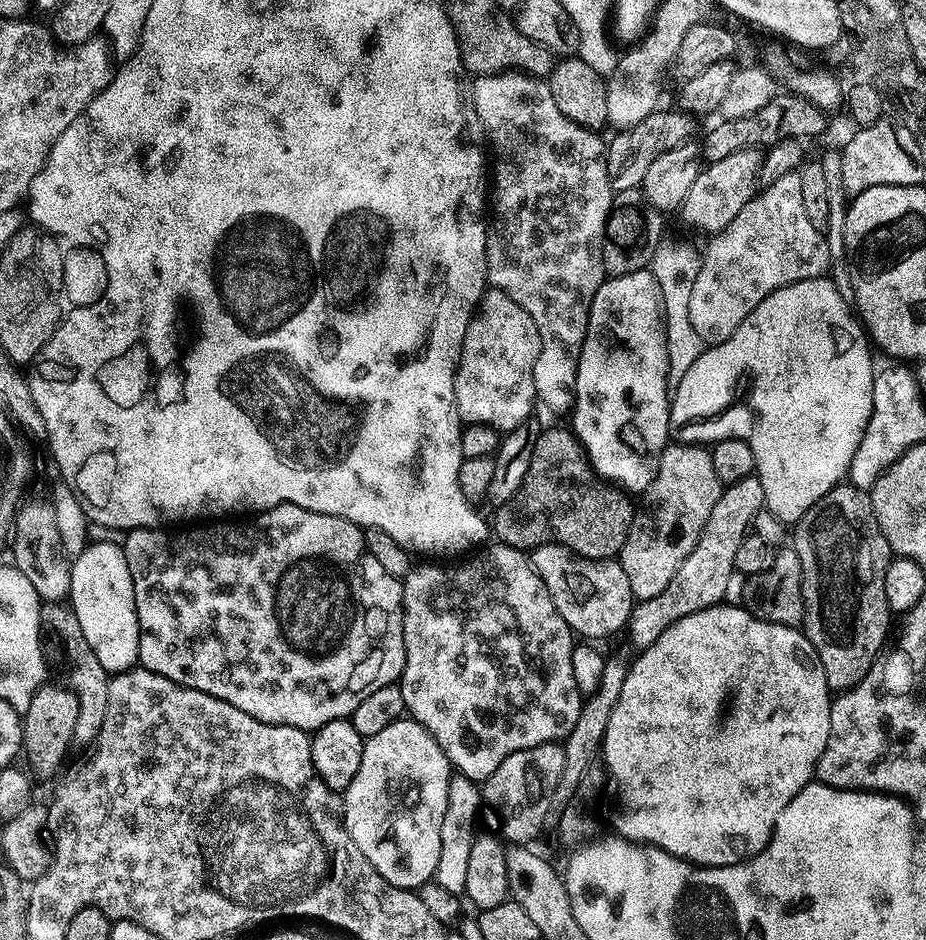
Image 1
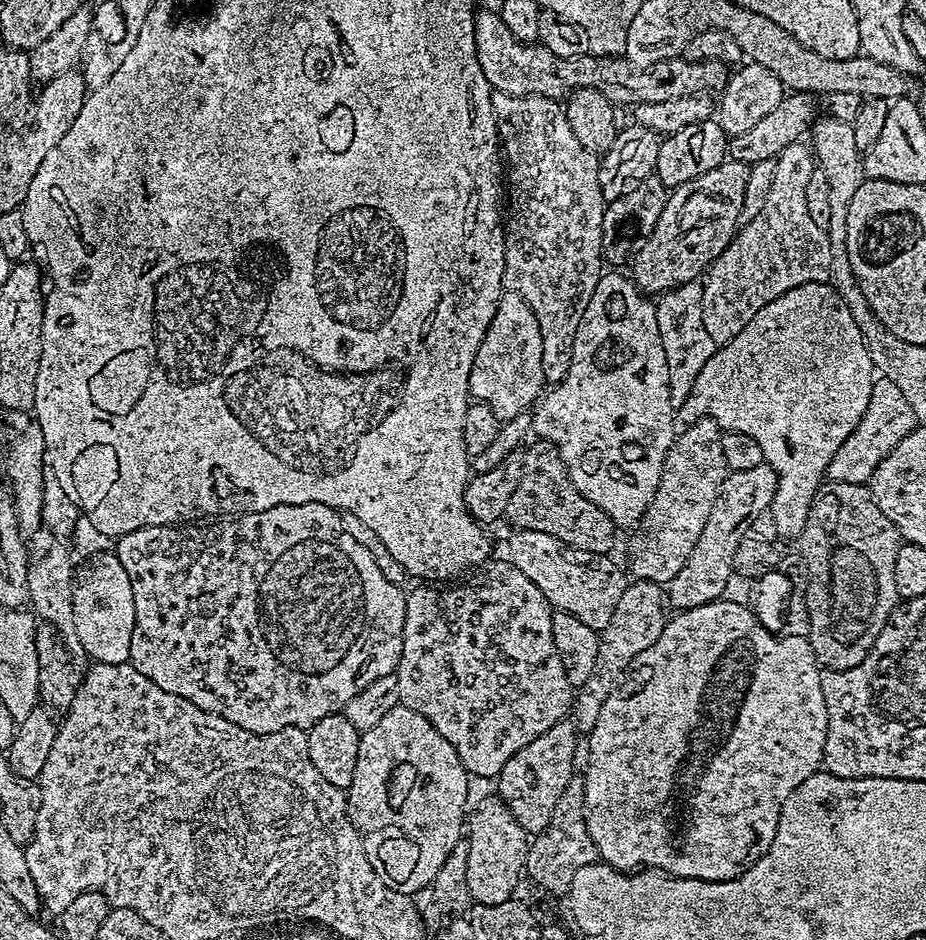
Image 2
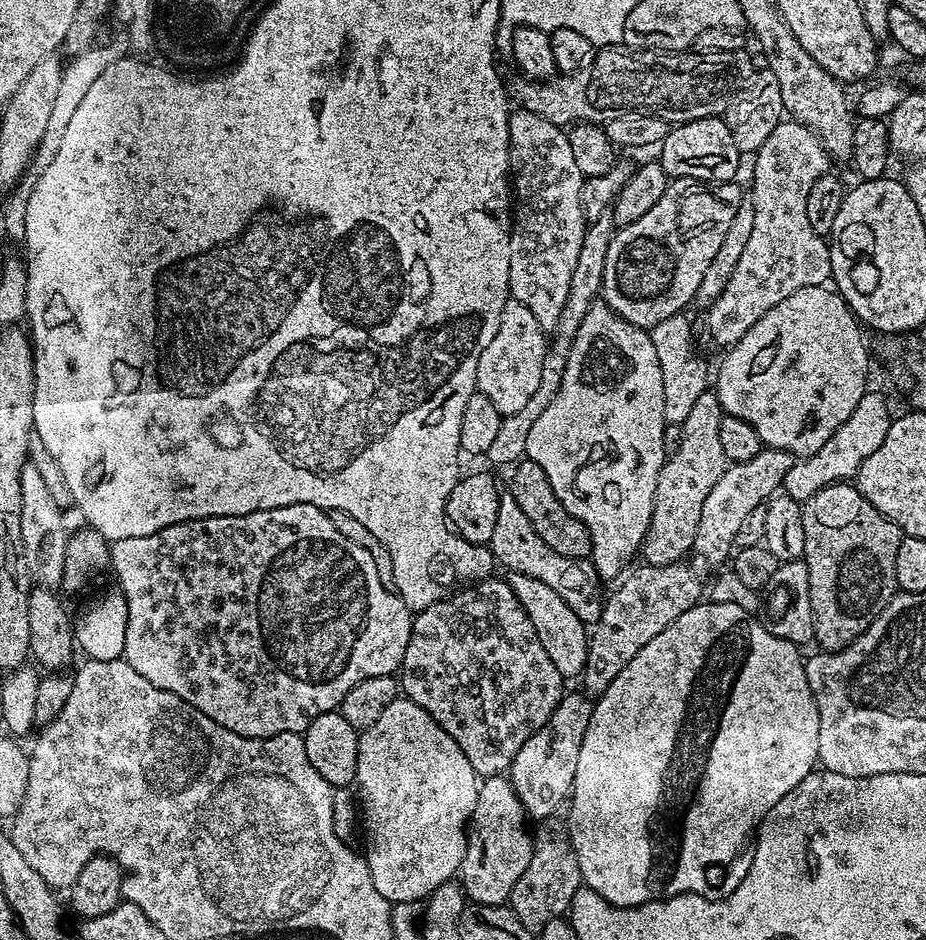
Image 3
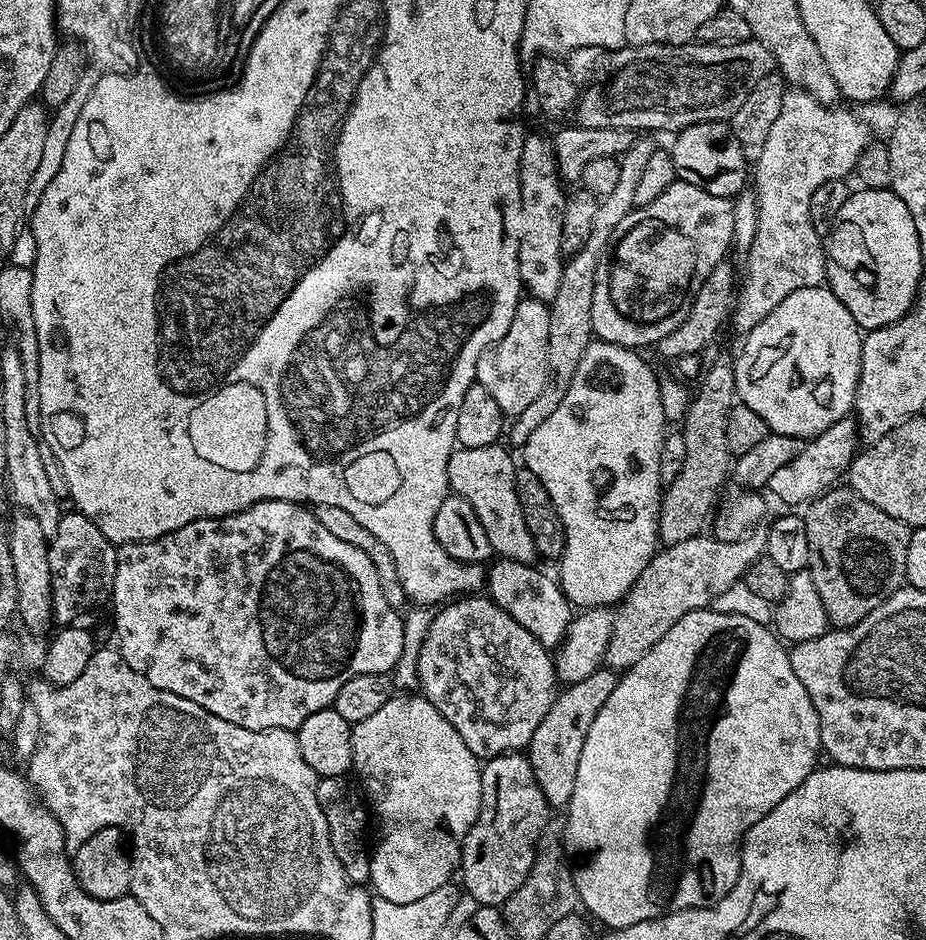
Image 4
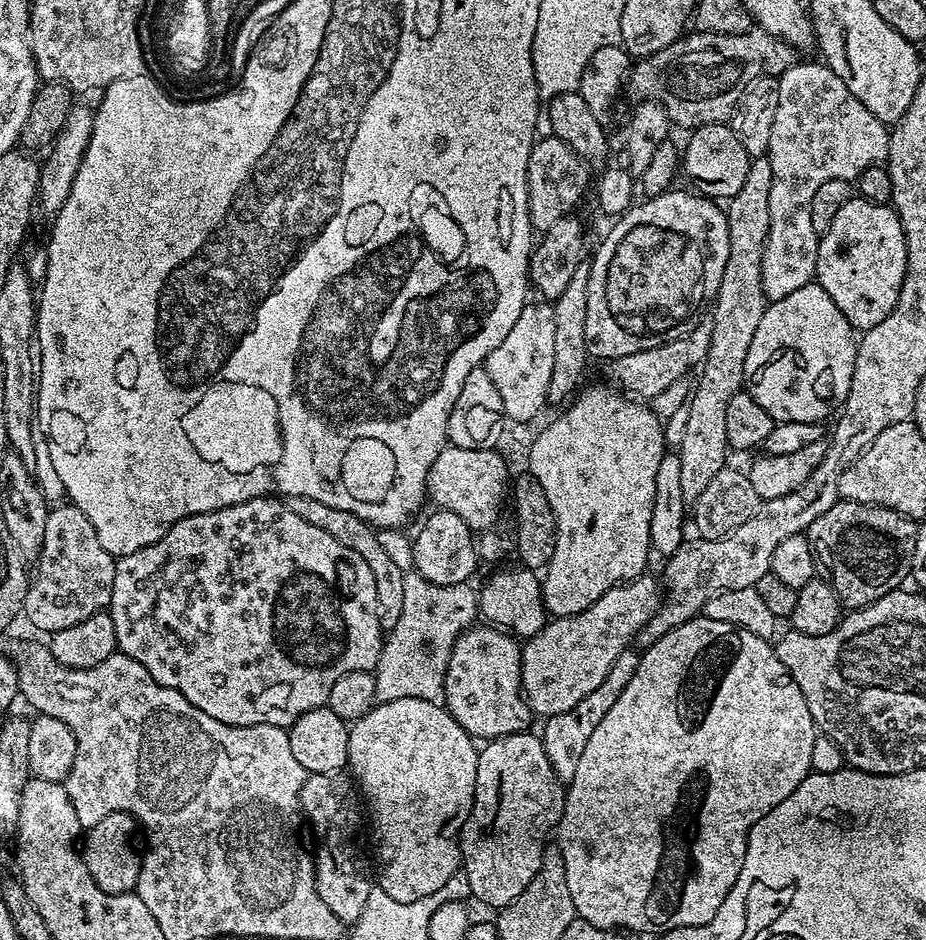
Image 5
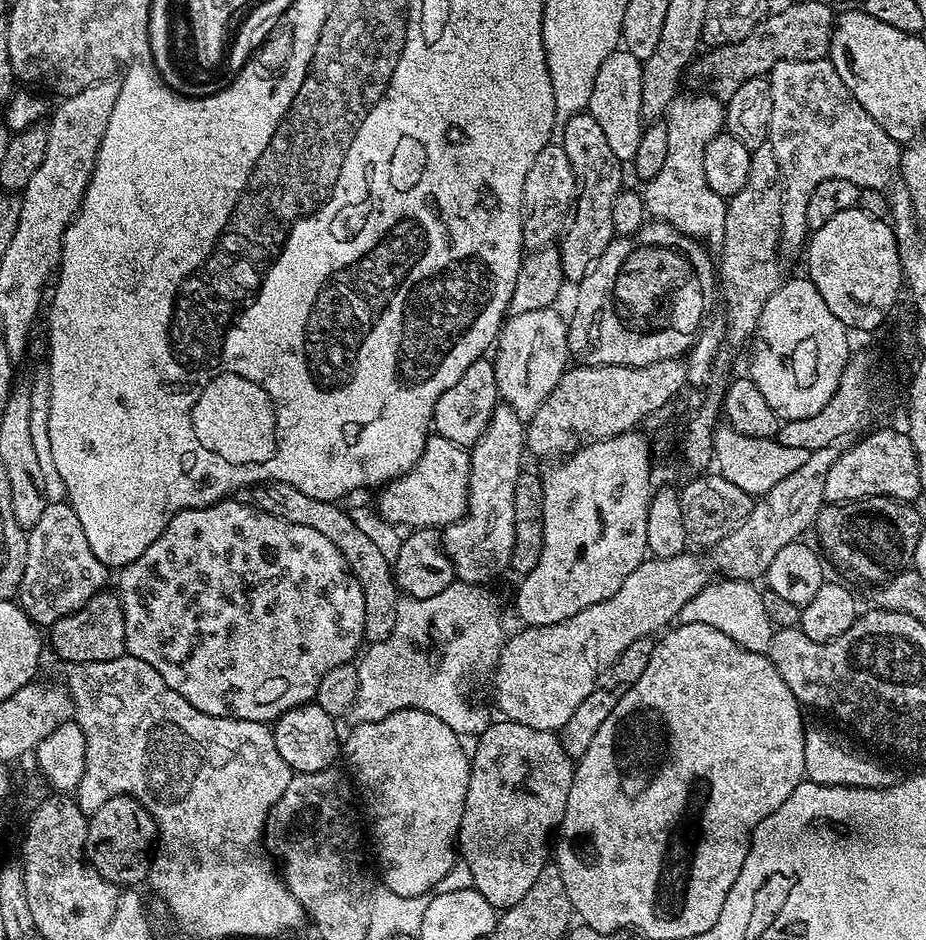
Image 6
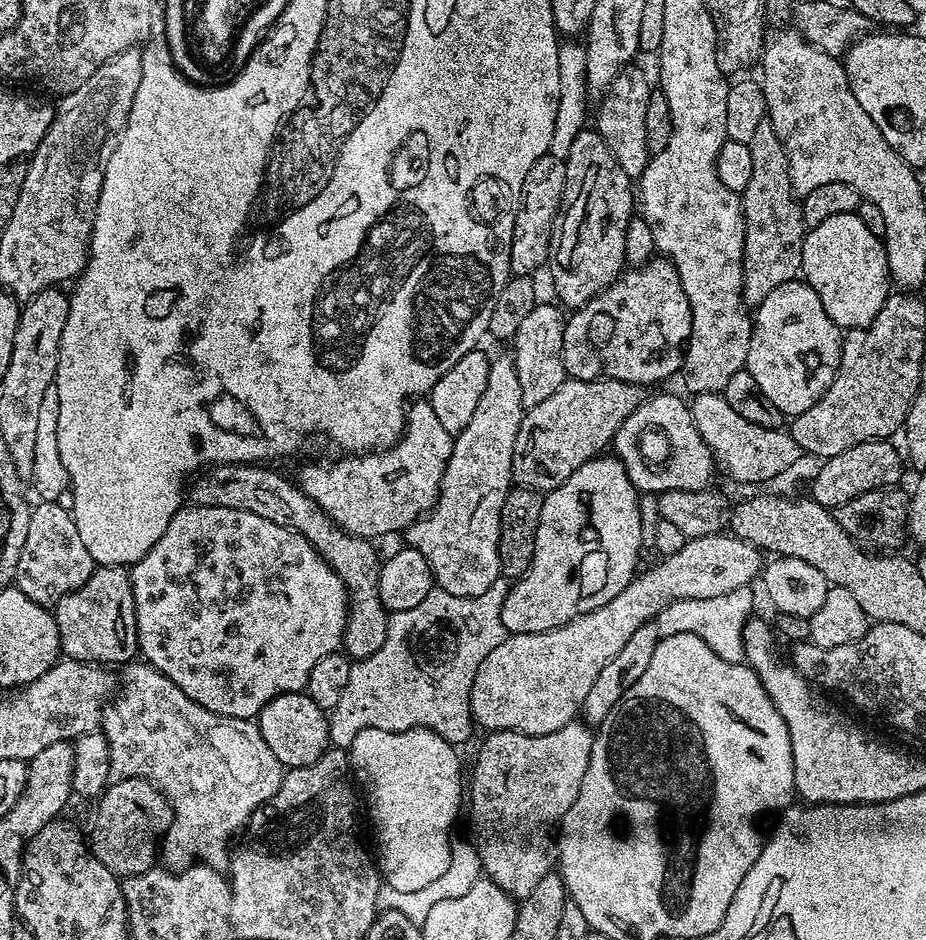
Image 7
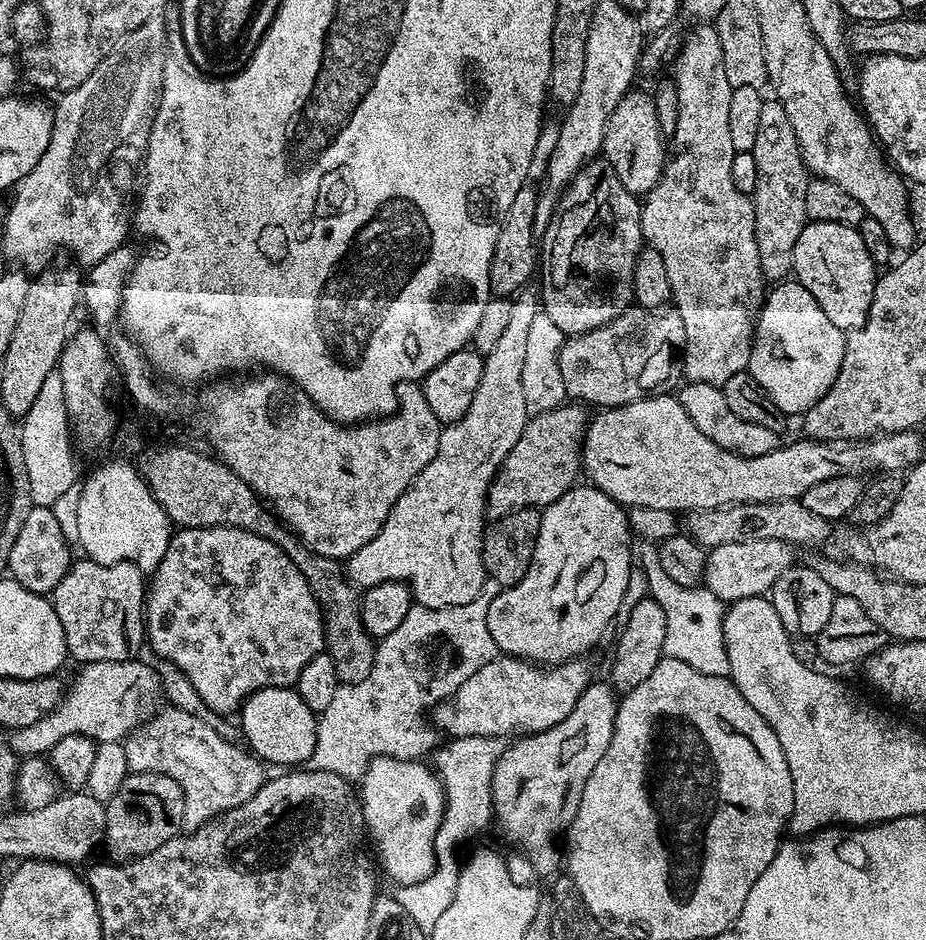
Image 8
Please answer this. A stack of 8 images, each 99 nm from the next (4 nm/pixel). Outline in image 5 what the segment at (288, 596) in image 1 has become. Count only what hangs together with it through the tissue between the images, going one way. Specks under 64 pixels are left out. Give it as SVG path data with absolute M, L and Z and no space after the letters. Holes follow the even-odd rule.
M259 496L241 504L226 506L222 510L214 510L206 514L194 514L193 516L182 518L174 526L170 526L170 530L166 530L166 534L162 534L162 538L158 538L158 542L154 542L150 546L142 546L142 550L134 550L134 554L126 554L119 557L116 561L116 568L112 573L114 574L114 590L110 594L110 602L106 611L114 622L117 649L123 652L124 655L134 658L134 662L146 666L150 678L154 678L154 682L158 682L162 688L178 690L178 694L182 694L182 698L186 698L186 702L198 706L198 710L202 710L202 714L210 714L210 718L218 718L218 722L226 722L230 726L269 724L270 726L289 729L293 722L302 714L327 705L330 689L334 687L334 682L338 682L338 678L342 678L346 674L354 674L355 672L372 672L375 669L378 658L382 654L386 632L385 629L381 628L380 619L378 618L376 587L374 586L374 574L370 574L370 566L366 566L366 562L362 562L362 558L358 558L358 554L354 554L354 550L346 550L346 546L342 546L342 542L337 542L335 538L330 538L330 534L326 534L326 530L318 530L318 526L310 526L310 522L305 522L304 519L298 518L298 514L294 514L294 510L290 510L287 503L280 498Z

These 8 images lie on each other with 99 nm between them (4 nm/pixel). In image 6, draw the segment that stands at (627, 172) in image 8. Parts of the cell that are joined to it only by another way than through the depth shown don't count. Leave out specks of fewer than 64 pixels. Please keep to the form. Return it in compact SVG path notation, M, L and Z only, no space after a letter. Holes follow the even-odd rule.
M623 50L611 52L606 58L606 62L602 62L602 66L598 66L598 78L594 78L594 90L590 90L590 102L586 111L592 115L594 122L598 122L598 126L602 126L602 134L606 134L606 142L610 146L610 150L614 150L614 154L618 154L618 158L622 162L630 162L634 158L634 154L638 154L638 142L642 131L642 70L643 63L634 58L634 54Z

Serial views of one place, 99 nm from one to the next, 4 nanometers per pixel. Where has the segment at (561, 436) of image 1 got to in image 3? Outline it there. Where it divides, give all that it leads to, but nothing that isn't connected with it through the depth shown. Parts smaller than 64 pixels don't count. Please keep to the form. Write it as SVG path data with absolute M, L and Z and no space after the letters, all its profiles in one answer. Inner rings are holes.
M523 459L515 465L516 473L512 476L512 488L510 495L522 506L526 518L530 518L530 526L538 530L538 538L546 542L558 554L566 558L582 560L592 555L592 535L588 532L588 527L581 522L577 516L570 514L562 502L558 502L558 494L554 494L554 486L550 486L550 478L546 478L546 470L538 466L538 462L530 459Z

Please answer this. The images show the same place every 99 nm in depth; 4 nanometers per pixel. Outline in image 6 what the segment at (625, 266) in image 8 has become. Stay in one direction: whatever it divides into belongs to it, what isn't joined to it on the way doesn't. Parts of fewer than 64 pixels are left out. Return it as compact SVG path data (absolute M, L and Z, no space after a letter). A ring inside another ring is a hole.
M582 111L574 118L563 121L562 132L563 128L562 146L576 175L576 199L567 217L564 231L559 237L558 247L565 281L578 282L617 235L614 230L614 198L618 198L618 194L625 187L625 165L618 158L618 154L610 150L606 134L602 134L602 126L594 122L588 111Z

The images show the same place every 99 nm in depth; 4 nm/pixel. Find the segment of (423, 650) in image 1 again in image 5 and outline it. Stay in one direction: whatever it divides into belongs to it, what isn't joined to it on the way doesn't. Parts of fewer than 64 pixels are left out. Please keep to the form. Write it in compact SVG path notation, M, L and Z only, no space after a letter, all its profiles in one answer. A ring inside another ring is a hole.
M480 622L468 628L454 642L454 650L444 675L444 699L448 713L462 726L462 730L480 742L497 740L506 734L527 732L533 727L534 713L520 687L520 653L522 644L511 632Z

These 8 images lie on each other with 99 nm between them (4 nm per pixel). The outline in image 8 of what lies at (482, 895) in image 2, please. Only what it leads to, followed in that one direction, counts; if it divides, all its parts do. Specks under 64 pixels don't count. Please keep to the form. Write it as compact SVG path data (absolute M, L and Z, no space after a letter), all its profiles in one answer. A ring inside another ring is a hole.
M589 683L588 688L578 698L574 710L558 722L558 726L550 726L550 730L542 730L521 735L513 739L512 745L505 747L494 766L492 779L492 811L495 827L504 831L504 836L512 844L517 844L528 855L532 868L540 876L552 878L561 871L562 852L556 849L556 839L561 839L572 825L574 814L578 814L578 802L582 802L582 790L586 790L586 782L598 766L602 754L606 754L606 746L610 746L610 738L614 732L614 718L618 707L618 696L611 683Z

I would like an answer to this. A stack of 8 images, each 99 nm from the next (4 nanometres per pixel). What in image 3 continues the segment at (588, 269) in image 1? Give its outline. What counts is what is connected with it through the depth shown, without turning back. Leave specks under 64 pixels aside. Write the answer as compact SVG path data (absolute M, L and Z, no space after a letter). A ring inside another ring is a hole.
M516 110L508 117L510 122L510 184L514 189L514 215L512 218L512 241L510 242L510 282L508 290L511 299L522 302L538 318L538 326L546 334L552 334L561 327L563 310L570 298L570 282L578 256L582 254L584 235L589 221L584 215L584 181L582 170L574 158L574 150L568 141L568 132L554 122L533 112Z

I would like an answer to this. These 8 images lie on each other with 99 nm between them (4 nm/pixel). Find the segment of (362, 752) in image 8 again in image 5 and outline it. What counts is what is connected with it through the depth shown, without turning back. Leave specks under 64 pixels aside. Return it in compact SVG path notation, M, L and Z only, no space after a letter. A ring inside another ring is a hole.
M414 570L405 571L402 614L385 635L382 654L374 669L379 703L394 702L398 698L443 701L444 675L454 642L465 630L473 627L478 616L478 592L472 587L471 583L438 586L423 580Z

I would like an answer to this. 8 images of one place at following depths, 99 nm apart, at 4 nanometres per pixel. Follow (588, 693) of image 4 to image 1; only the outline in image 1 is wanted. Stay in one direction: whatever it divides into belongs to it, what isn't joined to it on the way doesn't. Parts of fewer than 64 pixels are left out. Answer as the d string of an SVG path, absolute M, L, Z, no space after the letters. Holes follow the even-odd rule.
M563 743L543 744L542 746L530 746L530 750L518 750L518 754L510 754L494 774L490 774L482 784L482 800L500 815L500 824L504 827L502 836L509 845L528 846L540 836L540 831L544 828L544 823L548 820L548 811L554 808L558 782L564 773L566 766L566 754Z

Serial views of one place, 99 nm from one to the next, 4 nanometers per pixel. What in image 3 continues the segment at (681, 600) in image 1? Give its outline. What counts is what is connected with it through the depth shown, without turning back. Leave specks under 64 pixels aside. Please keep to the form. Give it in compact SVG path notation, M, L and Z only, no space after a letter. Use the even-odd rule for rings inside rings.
M764 446L758 454L754 454L754 458L750 458L750 462L728 464L722 478L718 478L714 490L710 490L706 503L702 506L698 534L694 534L694 556L712 568L719 569L727 565L736 548L738 530L742 530L742 522L746 522L750 510L765 507L781 491L784 476L790 474L790 466L793 463L791 452Z

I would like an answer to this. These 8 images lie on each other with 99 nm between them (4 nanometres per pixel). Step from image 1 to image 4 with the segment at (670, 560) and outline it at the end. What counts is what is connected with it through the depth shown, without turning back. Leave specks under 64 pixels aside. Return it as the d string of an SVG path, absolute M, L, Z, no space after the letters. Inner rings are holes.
M731 363L714 365L705 374L700 389L691 397L682 421L682 431L686 438L686 462L682 470L678 470L678 478L674 478L674 482L663 489L660 498L661 545L686 542L686 538L694 538L705 531L713 515L714 505L721 495L720 487L724 479L727 481L730 476L726 418L737 400L736 370Z

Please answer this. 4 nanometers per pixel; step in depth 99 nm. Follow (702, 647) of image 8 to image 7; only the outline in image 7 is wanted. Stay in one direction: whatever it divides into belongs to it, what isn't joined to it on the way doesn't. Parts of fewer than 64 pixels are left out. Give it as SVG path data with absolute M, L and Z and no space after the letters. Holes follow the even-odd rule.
M751 587L730 590L718 598L686 598L670 602L655 618L661 636L670 634L698 634L714 654L728 662L741 663L745 659L744 627L753 619Z

